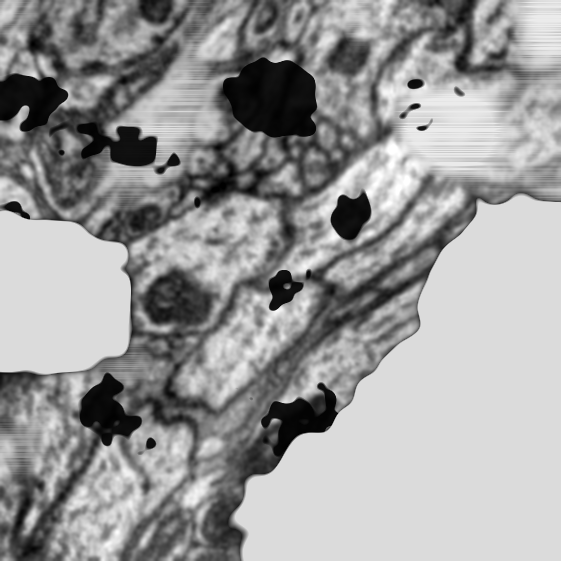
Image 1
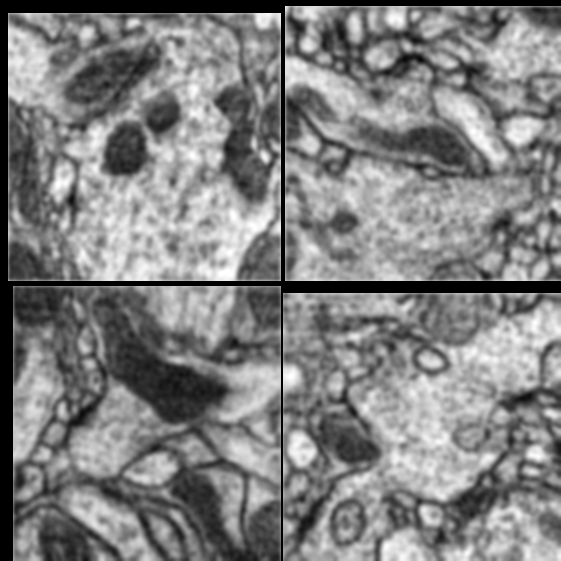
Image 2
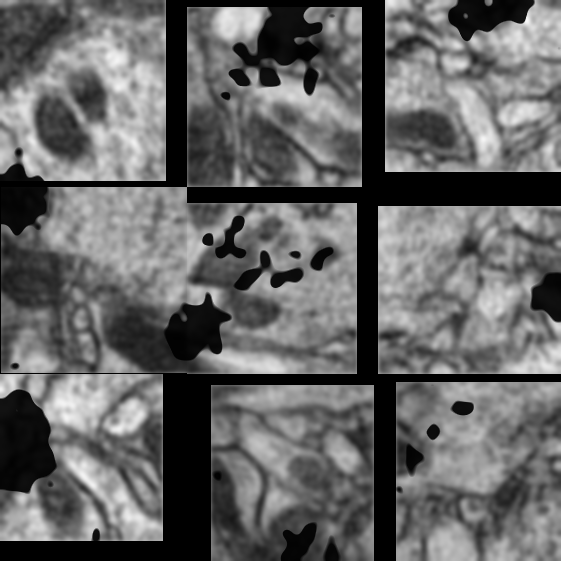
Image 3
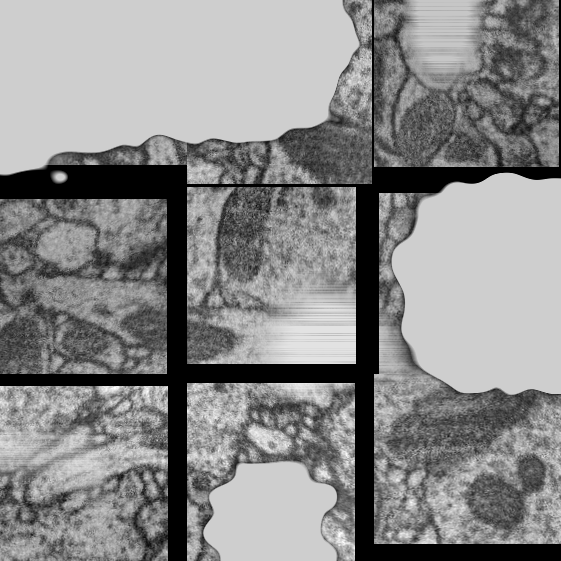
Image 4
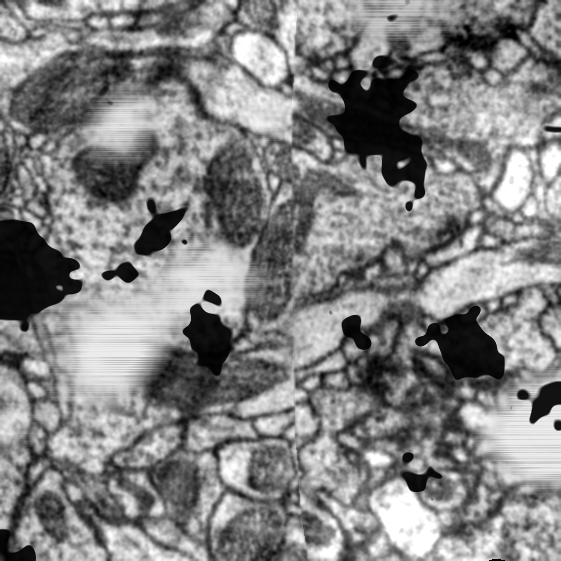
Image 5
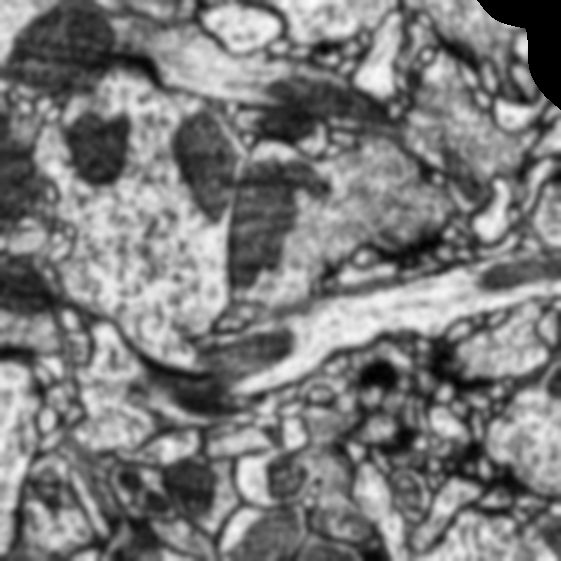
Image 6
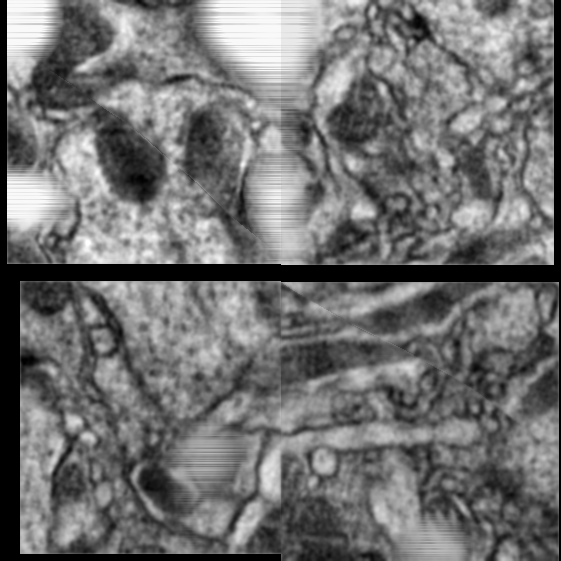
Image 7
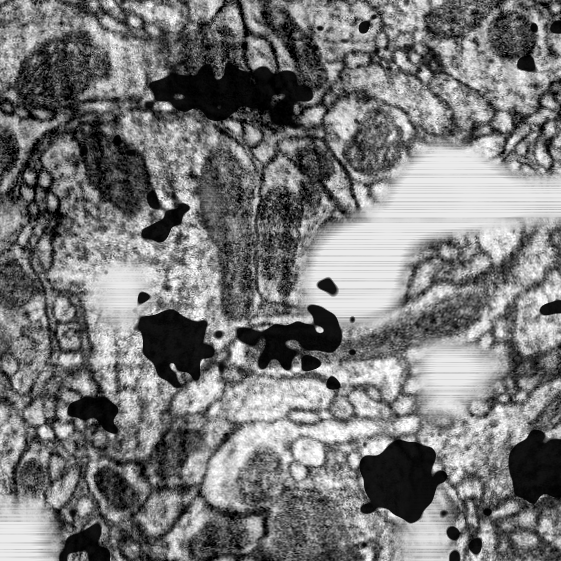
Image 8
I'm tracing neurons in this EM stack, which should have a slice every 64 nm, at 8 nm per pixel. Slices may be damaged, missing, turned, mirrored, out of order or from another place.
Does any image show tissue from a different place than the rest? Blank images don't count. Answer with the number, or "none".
1

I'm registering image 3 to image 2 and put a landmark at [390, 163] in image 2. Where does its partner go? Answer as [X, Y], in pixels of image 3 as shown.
[393, 149]

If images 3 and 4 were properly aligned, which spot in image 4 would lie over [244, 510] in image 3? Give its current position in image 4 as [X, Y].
[387, 98]

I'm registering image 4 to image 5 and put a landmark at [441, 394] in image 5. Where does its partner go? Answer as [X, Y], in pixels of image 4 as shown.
[226, 405]

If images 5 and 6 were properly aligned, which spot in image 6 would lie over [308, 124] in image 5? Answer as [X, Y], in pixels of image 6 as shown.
[302, 114]

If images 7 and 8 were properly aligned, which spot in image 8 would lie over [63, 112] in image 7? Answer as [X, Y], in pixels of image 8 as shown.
[45, 112]

